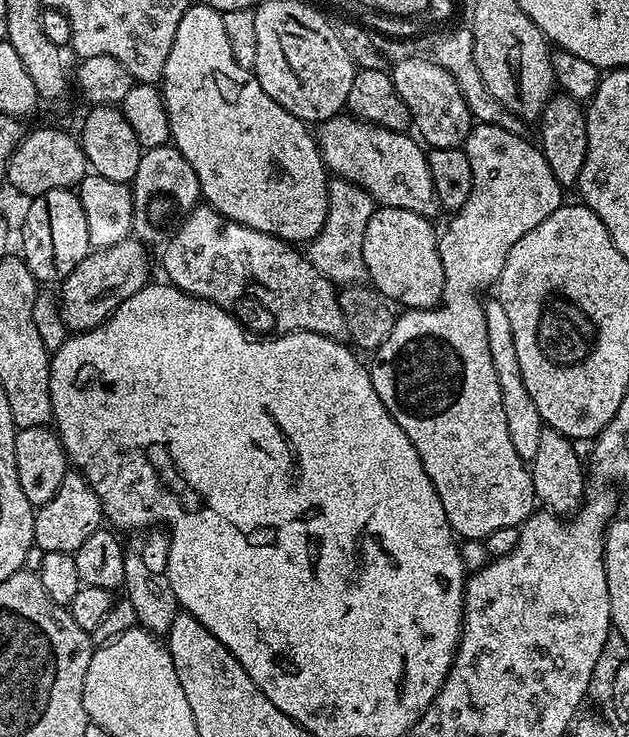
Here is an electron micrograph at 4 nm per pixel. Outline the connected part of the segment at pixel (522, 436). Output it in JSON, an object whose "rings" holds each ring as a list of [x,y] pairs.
{"rings":[[[492,298],[492,301],[484,304],[484,333],[486,346],[490,346],[490,358],[494,361],[494,371],[498,374],[498,387],[502,390],[502,411],[506,413],[506,430],[510,430],[510,442],[514,442],[514,450],[518,450],[518,458],[531,462],[538,451],[540,432],[546,425],[534,402],[530,402],[526,382],[522,382],[518,354],[514,354],[514,330],[510,330],[510,317],[506,310],[502,310],[499,299]]]}

